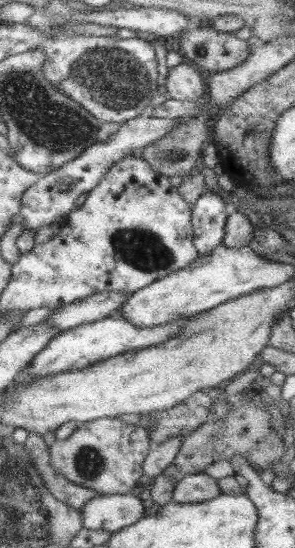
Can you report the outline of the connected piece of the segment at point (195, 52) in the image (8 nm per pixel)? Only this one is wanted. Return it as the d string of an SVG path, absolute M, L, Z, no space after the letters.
M205 24L174 38L179 41L181 56L208 74L243 62L252 50L251 47L247 49L245 40L235 38L231 33L219 33Z

